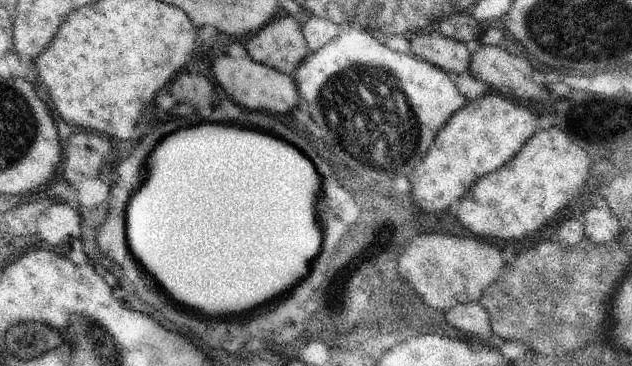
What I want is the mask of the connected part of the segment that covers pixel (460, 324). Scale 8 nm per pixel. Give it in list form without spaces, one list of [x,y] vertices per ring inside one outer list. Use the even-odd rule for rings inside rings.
[[[480,302],[457,304],[450,309],[450,314],[446,314],[446,318],[454,329],[463,331],[470,337],[486,339],[492,334],[489,312]]]

